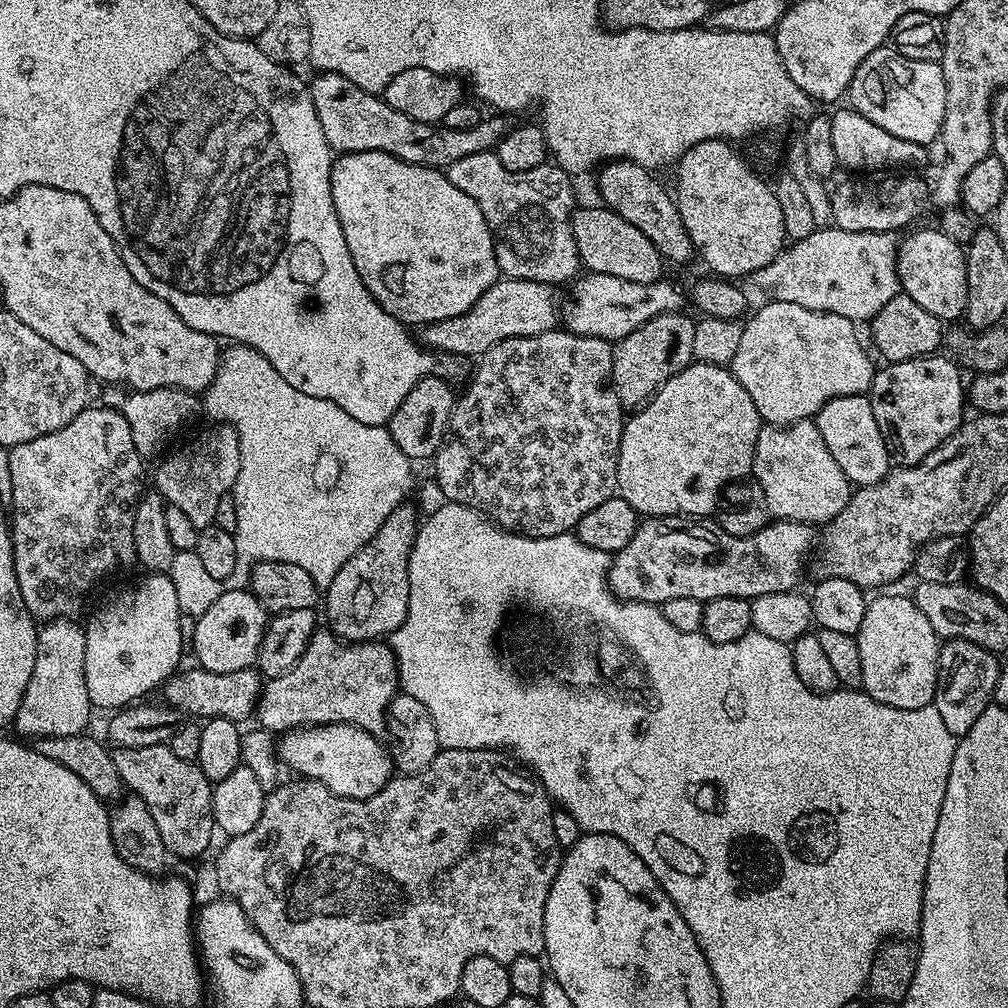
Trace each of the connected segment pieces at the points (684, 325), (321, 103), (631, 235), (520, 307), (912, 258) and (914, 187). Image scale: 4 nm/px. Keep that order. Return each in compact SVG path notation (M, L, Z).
M683 311L667 312L658 318L650 318L650 322L638 326L634 334L626 334L626 338L615 341L612 387L625 409L636 410L647 404L667 380L693 363L696 320L684 315Z
M320 72L317 77L310 84L314 110L318 114L318 122L322 122L326 142L340 154L371 150L390 152L411 164L426 164L446 170L458 162L458 158L493 151L510 127L509 117L504 114L492 114L489 120L488 117L482 118L478 126L470 126L470 130L450 130L440 122L423 124L406 114L395 112L379 95L364 92L338 74Z
M607 206L600 208L577 207L572 214L572 233L578 246L580 263L588 272L598 274L614 274L614 278L626 278L626 282L642 282L649 284L665 275L666 261L659 250L638 230L638 226L630 226L626 218L622 218Z
M501 278L482 294L482 298L478 298L478 302L474 302L474 306L470 306L470 310L466 310L466 314L423 325L423 343L437 352L479 358L500 340L551 332L558 324L556 292L551 284Z
M935 227L924 228L905 244L903 241L898 252L898 275L903 295L914 298L922 310L930 310L942 322L956 322L963 317L968 305L966 252L958 242L946 238L946 234Z
M884 174L879 178L848 178L830 192L831 223L847 232L894 232L912 224L930 204L930 188L916 176Z

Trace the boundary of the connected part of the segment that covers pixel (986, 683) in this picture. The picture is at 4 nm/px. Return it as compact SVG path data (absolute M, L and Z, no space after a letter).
M948 638L940 645L938 661L938 682L936 683L936 699L934 701L938 714L942 714L942 722L946 730L956 737L964 736L982 710L992 701L996 684L1000 681L1002 665L999 664L997 653L978 646L969 640Z

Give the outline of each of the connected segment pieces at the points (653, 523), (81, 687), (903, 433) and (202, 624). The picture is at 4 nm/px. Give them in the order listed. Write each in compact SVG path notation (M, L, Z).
M649 516L641 519L640 525L636 528L634 538L630 538L628 545L620 552L611 557L608 565L608 587L612 590L612 595L617 600L637 600L643 604L654 604L662 606L668 600L674 598L694 598L695 600L709 601L723 596L742 596L751 598L762 594L774 594L775 592L791 592L797 587L800 580L800 571L804 568L804 559L809 556L814 548L814 528L813 525L803 524L797 520L777 520L773 519L762 530L758 530L753 536L735 536L726 534L720 525L715 522L701 522L696 518L685 518L683 516Z
M65 618L62 620L51 620L45 623L43 627L37 631L36 634L36 657L34 658L34 674L30 674L30 682L26 682L26 694L22 694L22 702L18 706L16 711L16 719L14 721L14 728L17 728L21 732L19 735L32 736L36 740L41 740L42 738L70 738L71 736L81 735L85 731L84 728L88 724L88 719L94 715L94 709L92 703L90 702L90 694L86 694L86 670L84 669L84 633L85 629L80 628L71 619Z
M940 355L919 356L897 364L888 362L872 377L874 422L882 430L889 453L900 456L901 465L917 464L929 456L965 419L966 380L960 377L961 365L947 355Z
M247 587L221 591L214 606L206 614L195 617L196 629L190 632L190 648L196 651L195 663L207 672L233 672L249 667L256 652L258 656L261 651L269 623L269 609Z

